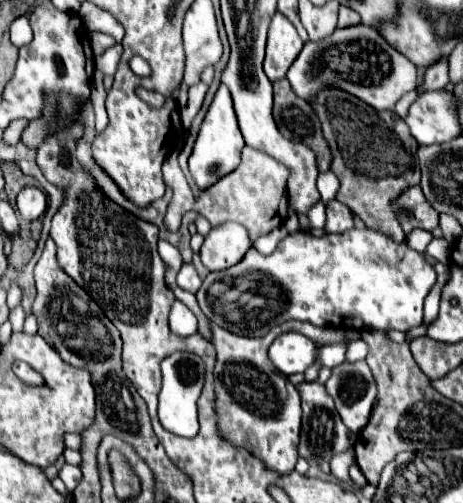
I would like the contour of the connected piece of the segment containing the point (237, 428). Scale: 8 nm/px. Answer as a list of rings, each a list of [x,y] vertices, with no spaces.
[[[213,321],[209,325],[211,325],[211,343],[215,345],[217,351],[213,375],[215,375],[215,411],[219,435],[231,445],[235,447],[239,445],[251,451],[271,471],[279,475],[289,475],[299,459],[297,447],[301,429],[301,401],[297,389],[287,379],[287,375],[279,373],[271,365],[267,349],[271,341],[285,331],[299,331],[309,339],[319,341],[321,345],[341,343],[345,339],[345,333],[341,329],[315,327],[303,321],[287,321],[279,327],[273,327],[265,337],[253,339],[229,333],[219,325],[215,325]]]

